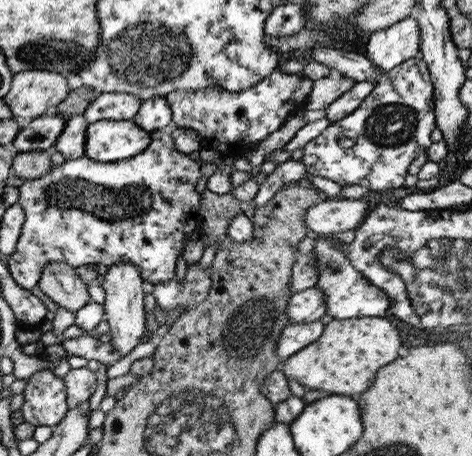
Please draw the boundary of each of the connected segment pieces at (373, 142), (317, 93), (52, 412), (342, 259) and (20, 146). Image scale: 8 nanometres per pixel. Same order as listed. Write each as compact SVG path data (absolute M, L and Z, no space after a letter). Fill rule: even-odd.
M406 60L385 72L360 107L304 146L302 162L308 175L318 175L340 186L357 184L374 191L400 188L410 164L433 143L435 103L432 80L424 60Z
M336 74L316 80L315 88L308 98L308 110L325 110L334 100L351 90L353 84L350 78Z
M49 366L28 377L23 396L24 404L19 410L24 422L52 427L67 416L67 386Z
M315 238L313 249L318 257L318 269L320 278L314 287L320 287L326 295L326 315L332 315L333 319L350 319L364 316L376 316L384 318L390 310L390 297L386 291L371 283L361 272L354 268L353 264L346 258L346 254L336 246L336 238Z
M54 111L32 119L15 140L16 153L54 150L57 139L66 128L66 122L66 118Z

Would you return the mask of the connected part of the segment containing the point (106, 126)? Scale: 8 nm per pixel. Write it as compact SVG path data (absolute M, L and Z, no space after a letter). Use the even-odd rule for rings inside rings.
M134 119L103 120L89 124L84 154L104 162L132 159L147 151L151 141L151 133Z

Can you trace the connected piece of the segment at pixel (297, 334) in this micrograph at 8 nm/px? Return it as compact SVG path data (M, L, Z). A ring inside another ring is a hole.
M320 319L309 323L292 323L280 334L277 352L282 360L286 360L297 354L302 348L306 348L316 342L324 332L324 326Z

